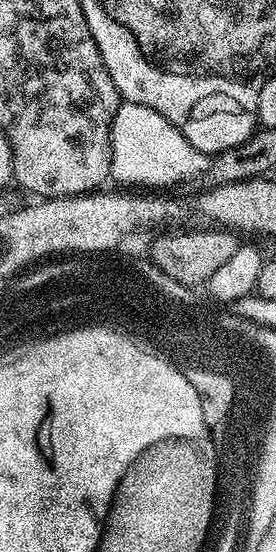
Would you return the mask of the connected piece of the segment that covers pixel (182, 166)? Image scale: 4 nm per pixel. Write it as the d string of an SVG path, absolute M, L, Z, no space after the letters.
M125 101L119 108L109 130L113 158L112 180L141 185L171 185L184 177L194 178L210 167L210 154L200 153L159 111L143 107L134 101Z

